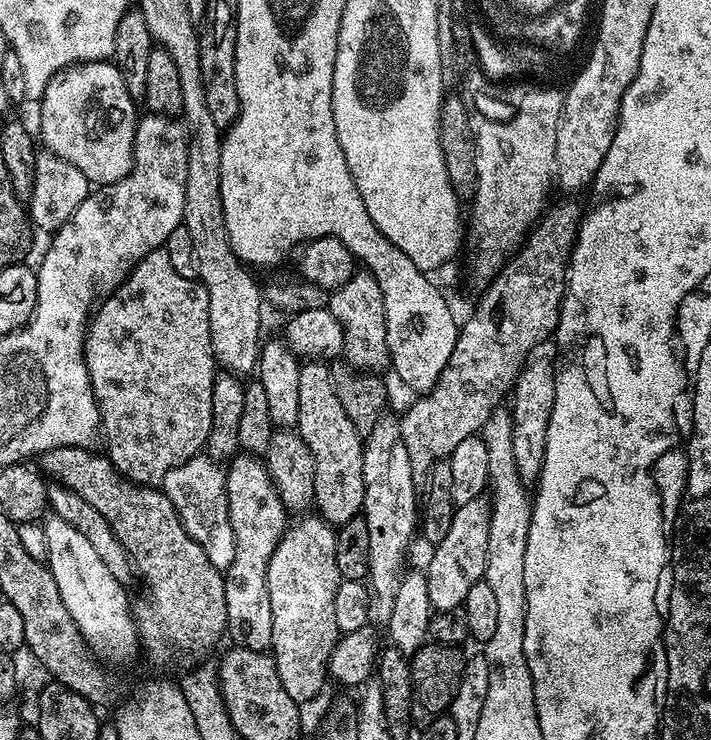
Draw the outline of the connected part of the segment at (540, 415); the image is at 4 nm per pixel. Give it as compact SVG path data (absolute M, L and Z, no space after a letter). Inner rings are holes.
M529 359L518 374L511 390L512 441L514 442L514 466L518 466L521 482L532 486L539 481L542 462L546 454L546 430L550 426L550 414L554 410L554 386L556 368L548 360Z

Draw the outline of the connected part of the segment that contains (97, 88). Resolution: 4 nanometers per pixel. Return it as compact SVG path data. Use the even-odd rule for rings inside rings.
M88 60L85 64L74 64L50 78L44 88L44 99L39 101L40 108L40 136L44 139L43 147L53 152L58 158L66 158L70 166L78 166L82 174L93 185L113 184L128 176L132 168L132 147L136 125L132 107L134 101L127 92L123 91L122 74L115 63L108 60Z

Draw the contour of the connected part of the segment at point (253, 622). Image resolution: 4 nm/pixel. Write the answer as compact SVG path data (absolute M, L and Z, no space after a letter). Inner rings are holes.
M241 451L227 461L226 498L230 510L230 526L234 530L234 562L223 573L226 590L227 635L233 645L255 652L268 652L272 646L270 590L266 574L270 558L284 536L286 509L278 498L278 490L268 468L259 455Z

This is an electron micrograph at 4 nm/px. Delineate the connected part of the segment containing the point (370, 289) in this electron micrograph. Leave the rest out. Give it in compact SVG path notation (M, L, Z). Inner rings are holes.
M357 270L345 284L331 289L329 300L326 300L326 307L334 318L344 328L344 351L343 359L360 372L371 372L373 374L383 373L383 368L389 367L388 343L386 342L386 314L384 313L384 299L378 282L373 278L372 273L367 270Z

